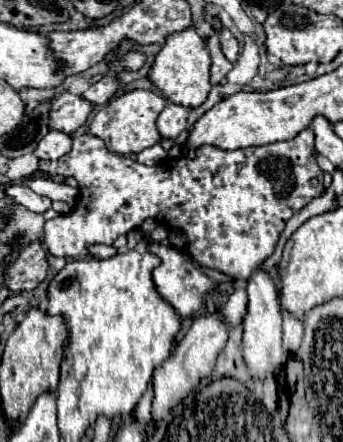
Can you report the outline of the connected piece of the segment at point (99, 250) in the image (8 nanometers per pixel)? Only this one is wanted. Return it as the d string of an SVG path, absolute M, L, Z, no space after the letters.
M102 244L92 245L88 250L92 256L98 256L101 259L108 259L118 252L114 247Z

